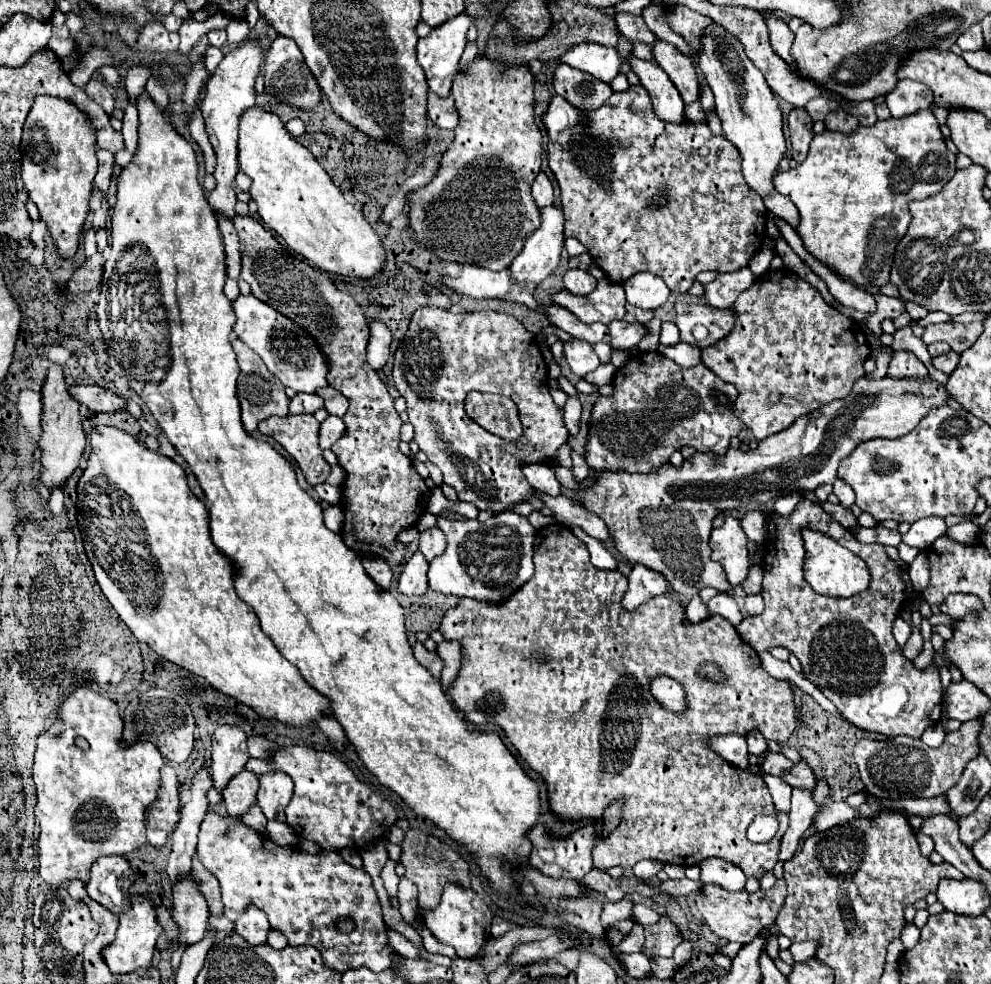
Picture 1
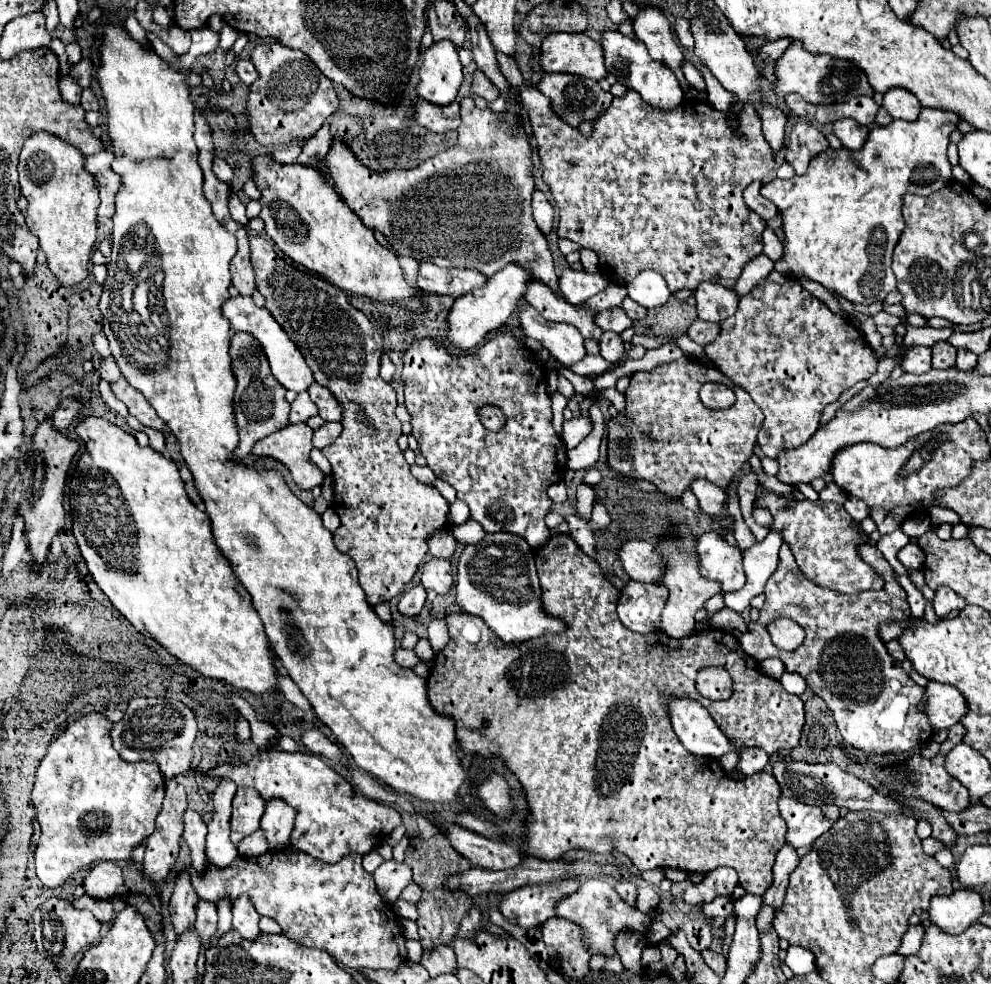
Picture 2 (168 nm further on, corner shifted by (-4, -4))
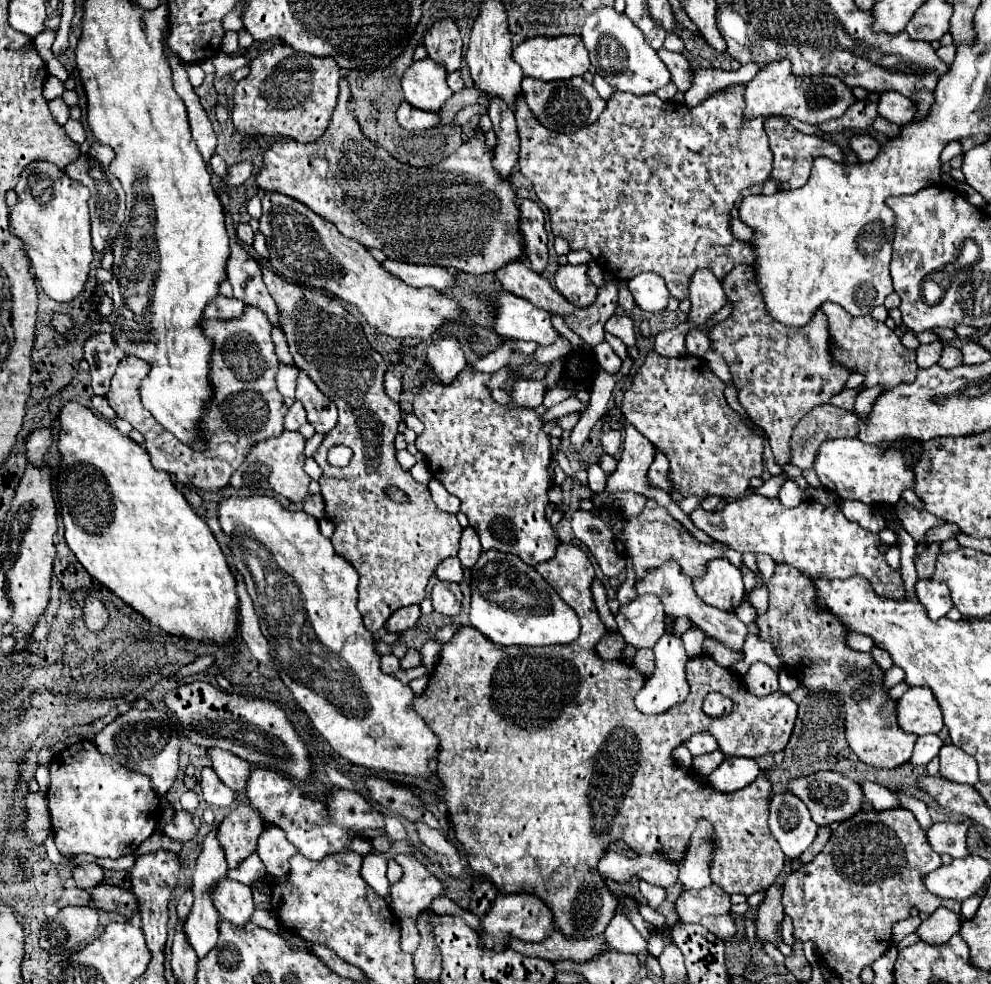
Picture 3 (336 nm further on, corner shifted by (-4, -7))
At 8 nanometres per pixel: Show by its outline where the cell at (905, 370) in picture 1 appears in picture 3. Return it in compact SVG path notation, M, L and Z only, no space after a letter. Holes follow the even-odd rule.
M935 341L935 343L929 343L929 345L919 345L919 349L917 349L919 369L927 369L927 367L935 365L939 361L939 357L941 357L941 351L943 351L941 341Z

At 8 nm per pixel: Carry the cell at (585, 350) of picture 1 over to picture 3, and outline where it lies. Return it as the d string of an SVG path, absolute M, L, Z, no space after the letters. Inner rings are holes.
M503 291L497 299L497 335L505 339L523 339L537 345L551 345L559 339L557 329L551 323L551 315L527 299Z

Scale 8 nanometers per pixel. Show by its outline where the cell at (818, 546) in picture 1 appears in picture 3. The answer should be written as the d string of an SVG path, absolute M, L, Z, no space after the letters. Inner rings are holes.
M747 493L741 499L729 501L721 511L697 507L689 517L715 541L725 543L739 553L767 553L775 563L789 563L807 577L847 579L859 575L871 583L877 595L891 599L905 597L901 573L891 569L879 551L879 535L849 521L839 505L825 507L817 501L803 501L799 507L787 509L777 497L769 499L759 493Z

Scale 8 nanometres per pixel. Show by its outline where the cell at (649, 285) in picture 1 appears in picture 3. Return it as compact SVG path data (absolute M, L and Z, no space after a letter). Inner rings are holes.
M639 273L627 285L639 309L649 313L659 313L667 307L669 293L667 293L663 277L655 273Z

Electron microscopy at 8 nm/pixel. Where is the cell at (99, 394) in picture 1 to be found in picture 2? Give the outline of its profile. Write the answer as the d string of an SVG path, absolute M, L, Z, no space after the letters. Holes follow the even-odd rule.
M65 398L65 400L59 404L59 408L57 408L55 412L51 412L49 418L51 418L51 424L53 424L53 428L55 428L57 432L65 432L71 424L77 422L79 414L81 414L79 402L77 402L75 398Z

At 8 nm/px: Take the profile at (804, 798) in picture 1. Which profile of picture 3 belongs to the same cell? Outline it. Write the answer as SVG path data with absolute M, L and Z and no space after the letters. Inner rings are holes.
M773 883L765 891L765 897L757 909L757 919L755 919L759 943L763 943L763 941L771 941L773 945L783 943L781 921L783 921L785 913L783 913L783 905L781 905L781 895L783 895L781 883Z

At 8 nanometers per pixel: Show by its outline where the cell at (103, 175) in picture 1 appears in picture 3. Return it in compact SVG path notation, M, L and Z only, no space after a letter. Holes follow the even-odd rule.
M93 143L85 155L81 155L77 161L65 167L65 173L71 179L83 183L91 191L89 209L91 209L91 233L93 233L95 251L103 251L105 245L111 245L111 241L117 237L121 223L125 221L125 191L119 185L119 179L111 175L111 169L109 169L109 163L113 161L113 157L115 153L109 147L101 143Z

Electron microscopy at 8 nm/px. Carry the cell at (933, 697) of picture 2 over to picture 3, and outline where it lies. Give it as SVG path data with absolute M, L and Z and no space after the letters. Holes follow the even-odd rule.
M911 687L899 699L897 717L901 729L907 733L939 733L943 727L943 713L927 687Z

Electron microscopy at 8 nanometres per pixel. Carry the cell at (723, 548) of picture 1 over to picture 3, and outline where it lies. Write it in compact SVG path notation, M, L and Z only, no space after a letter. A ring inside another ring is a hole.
M725 557L709 561L703 577L695 577L693 587L707 605L721 611L739 605L745 595L741 571Z

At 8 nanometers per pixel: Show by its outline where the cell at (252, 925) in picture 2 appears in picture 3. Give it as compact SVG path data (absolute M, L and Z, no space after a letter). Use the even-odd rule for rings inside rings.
M227 877L217 881L213 901L219 915L233 925L245 925L247 921L251 921L251 915L255 911L251 887Z

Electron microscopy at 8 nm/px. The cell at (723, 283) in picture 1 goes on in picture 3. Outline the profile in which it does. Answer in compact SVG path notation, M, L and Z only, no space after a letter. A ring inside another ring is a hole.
M707 269L697 271L689 285L689 299L691 299L691 311L689 311L689 325L693 329L705 327L711 317L721 311L727 303L727 297L723 293L721 281Z

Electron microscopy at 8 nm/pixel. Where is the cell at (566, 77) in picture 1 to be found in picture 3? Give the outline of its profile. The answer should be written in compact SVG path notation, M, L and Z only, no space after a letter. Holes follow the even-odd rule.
M531 77L523 79L523 93L529 109L539 119L539 123L557 133L573 133L585 125L591 125L605 109L605 101L599 97L597 89L583 77L573 77L567 81L535 81Z

